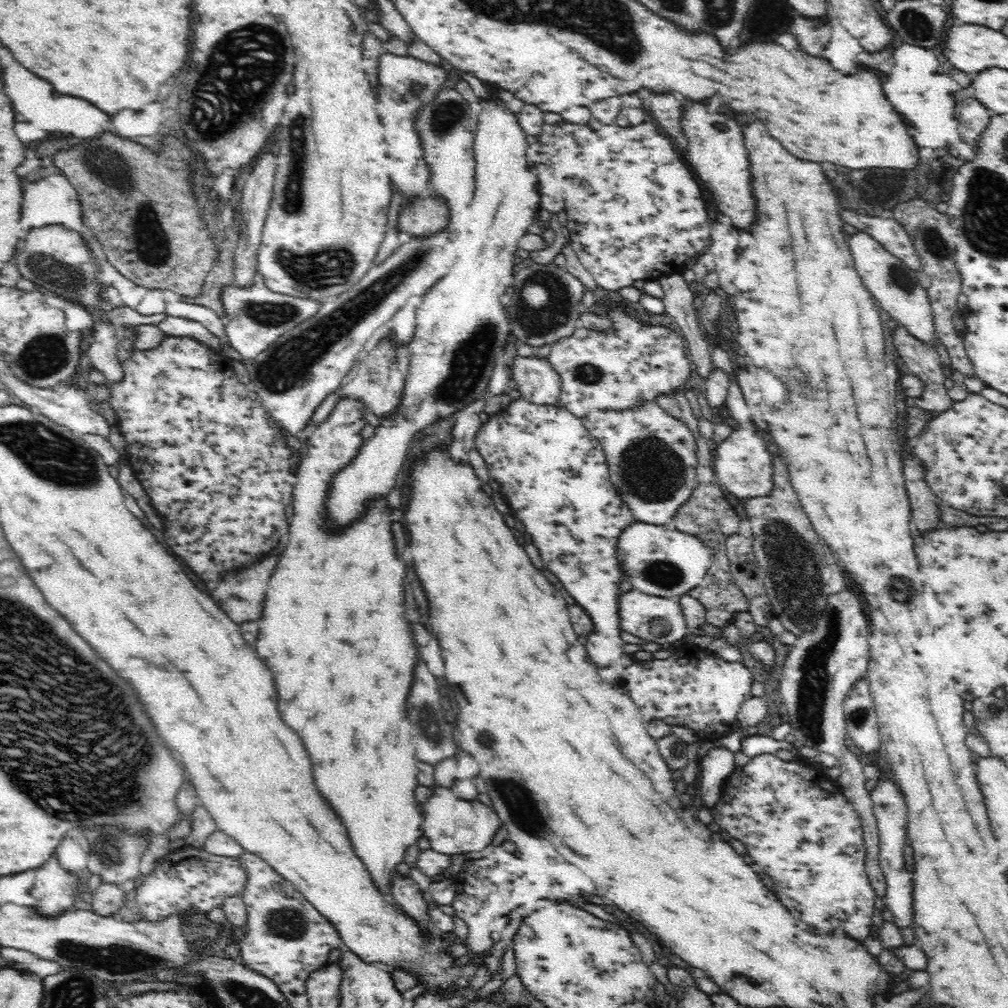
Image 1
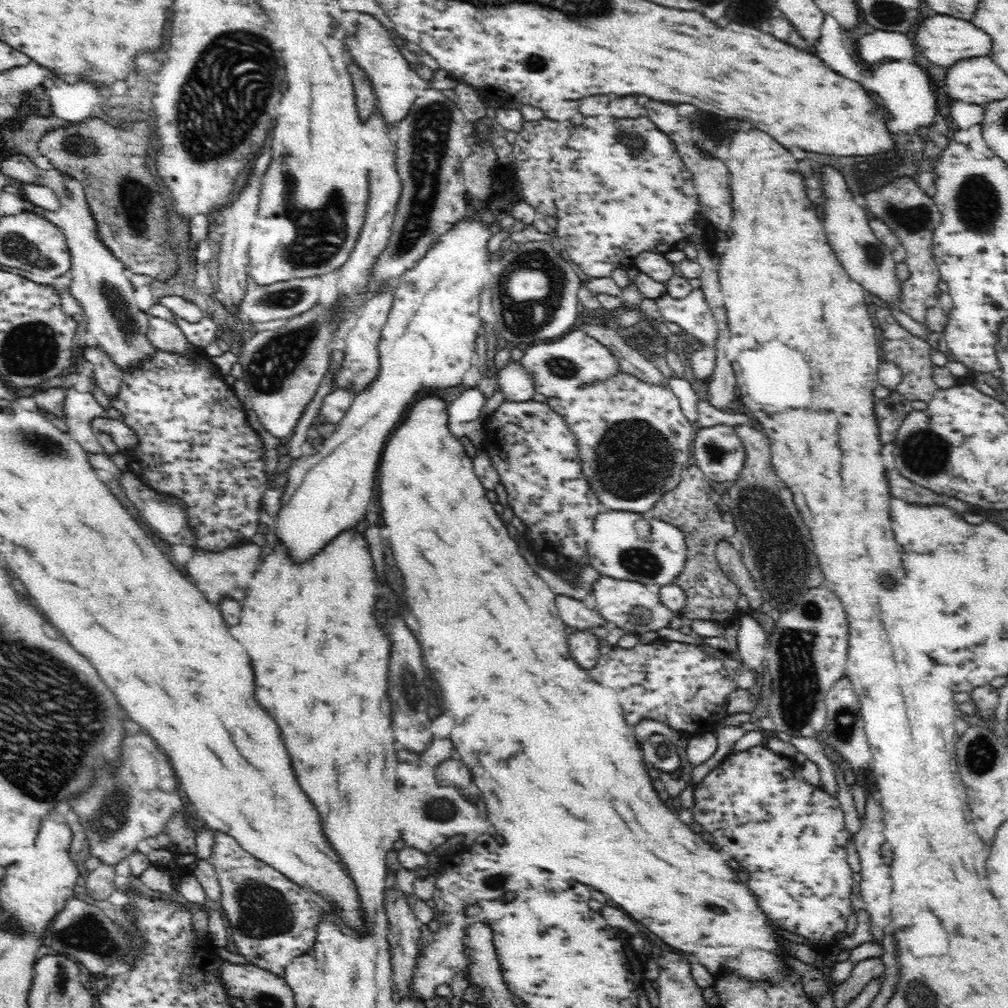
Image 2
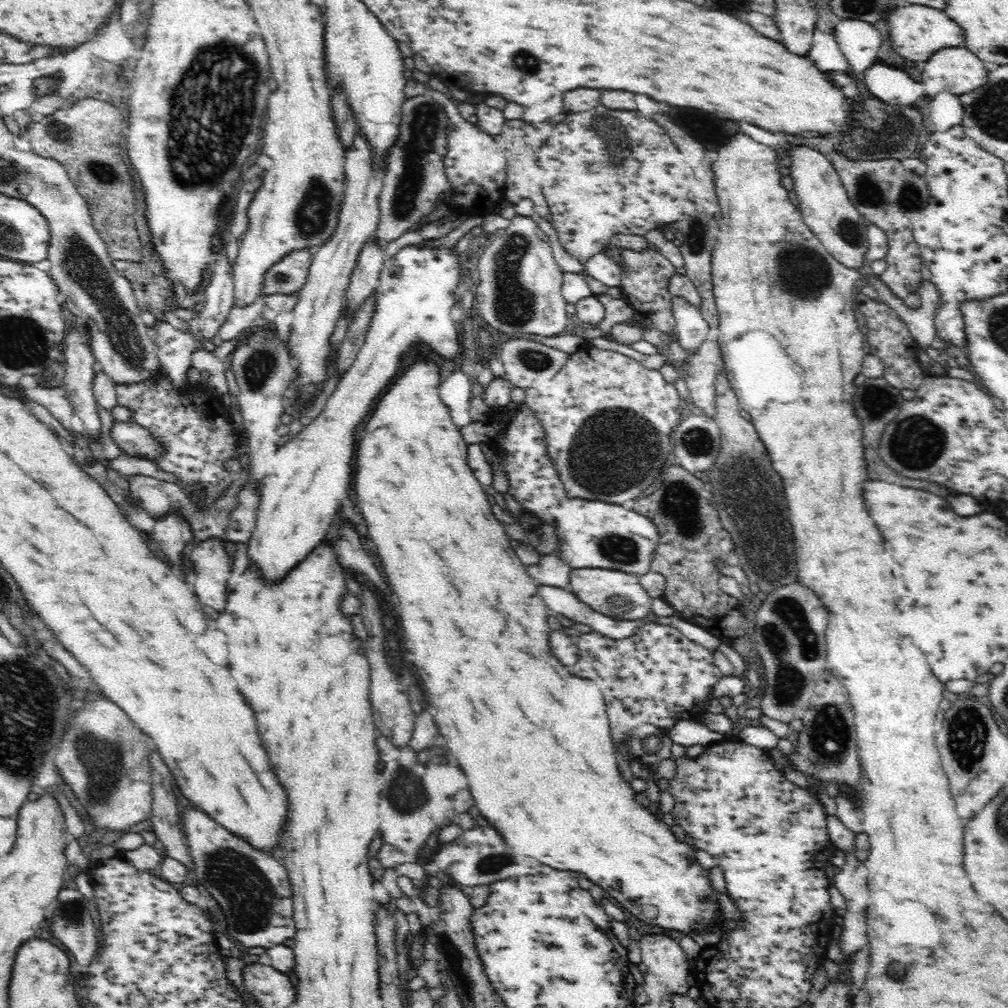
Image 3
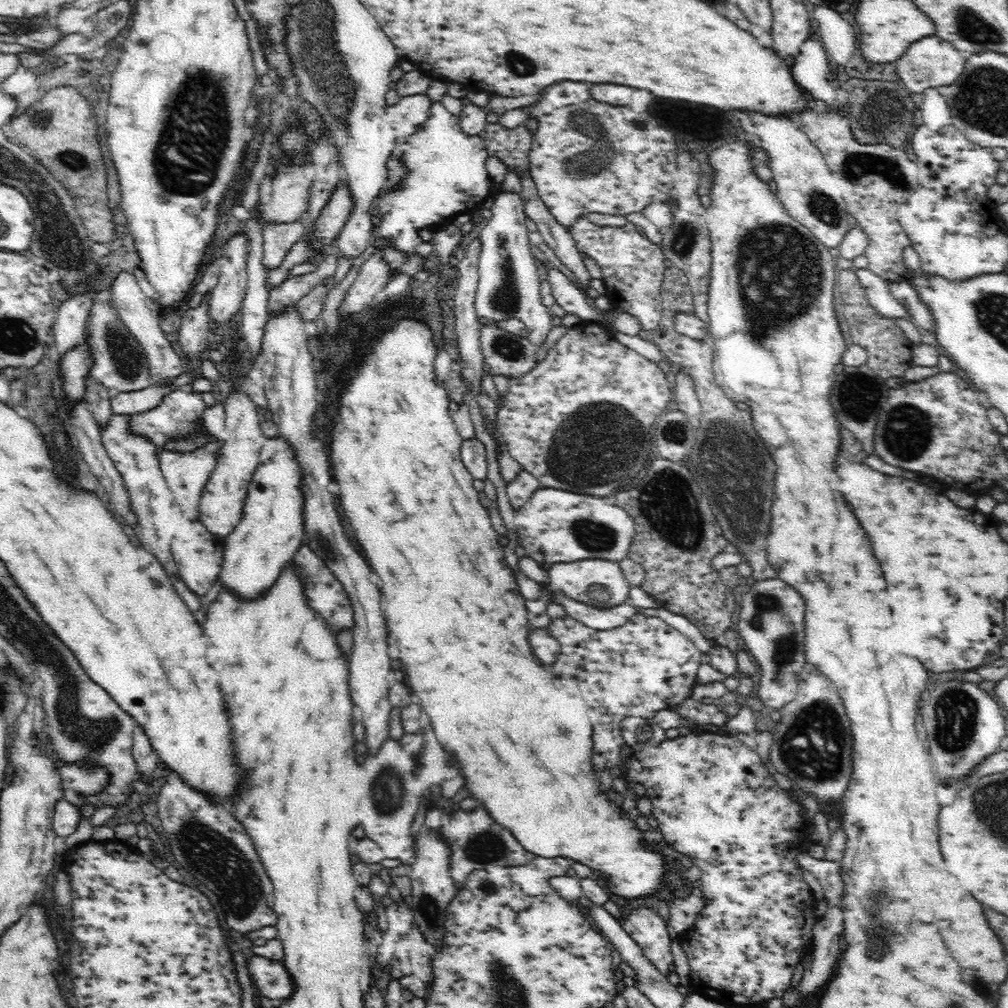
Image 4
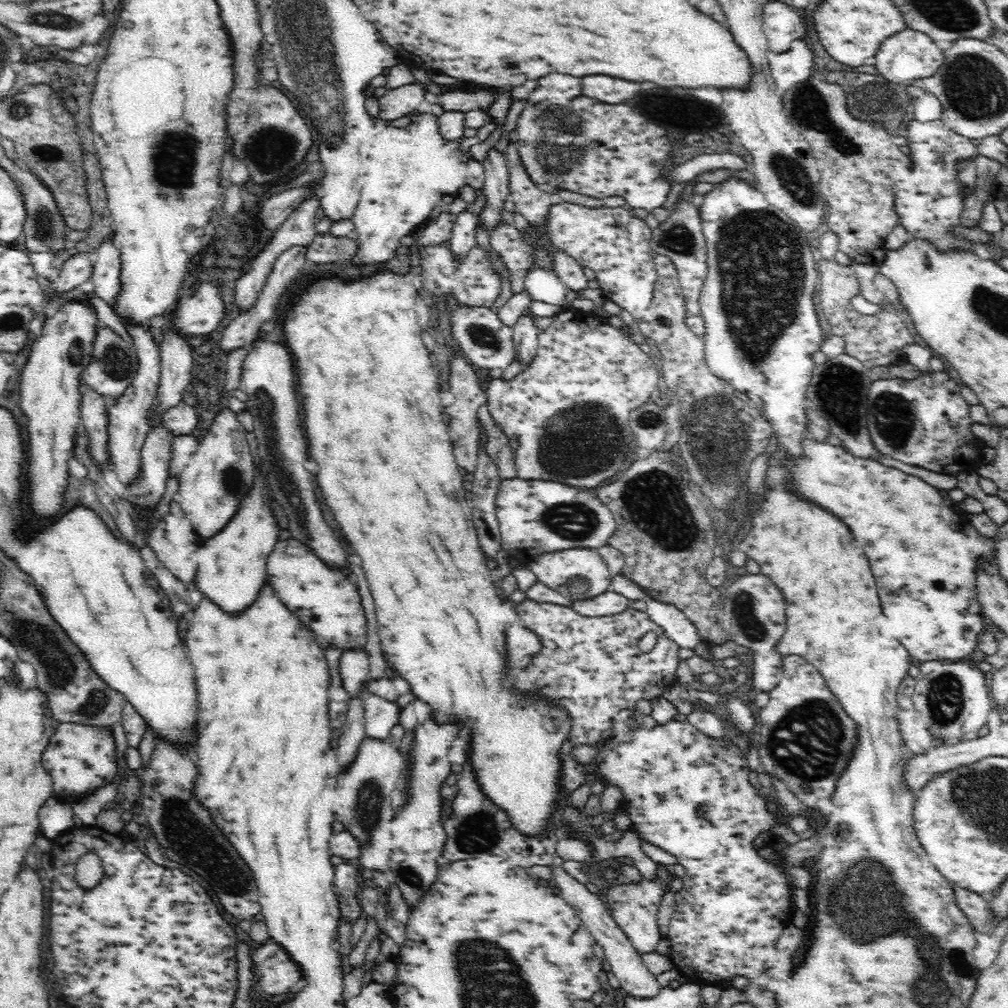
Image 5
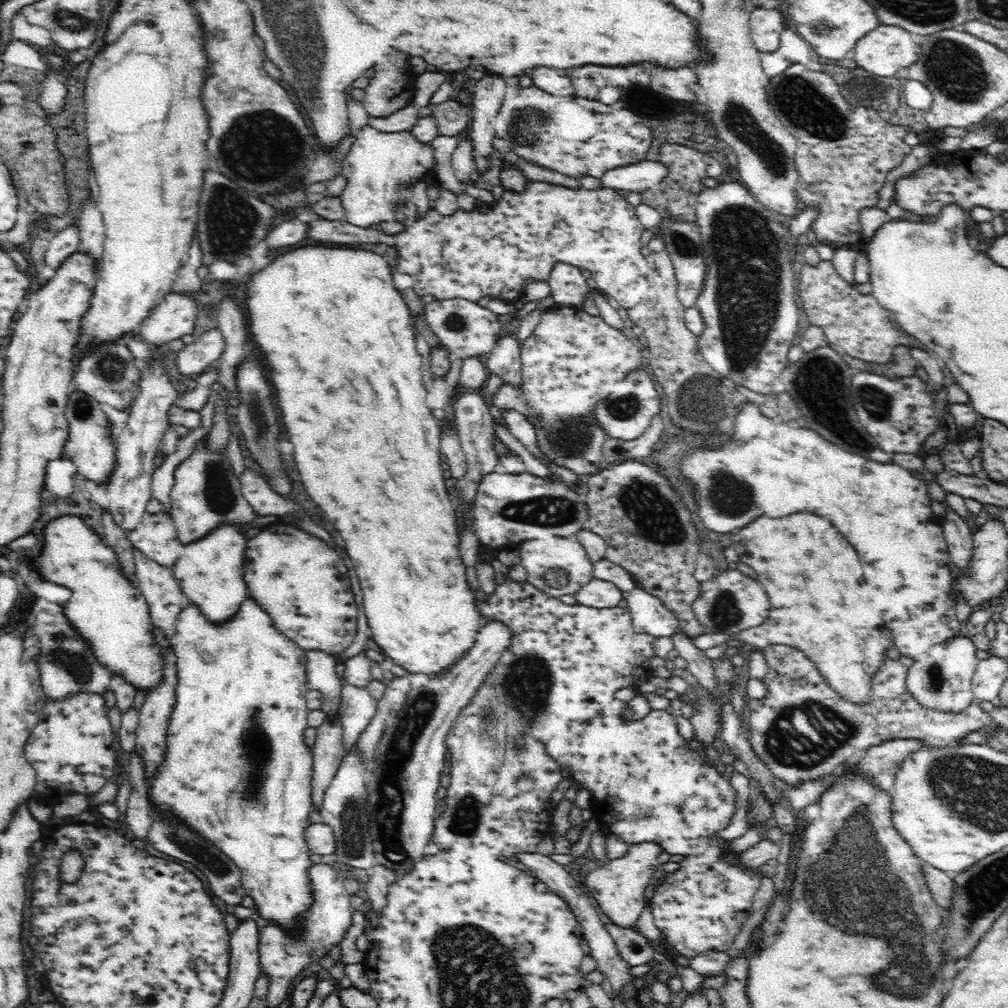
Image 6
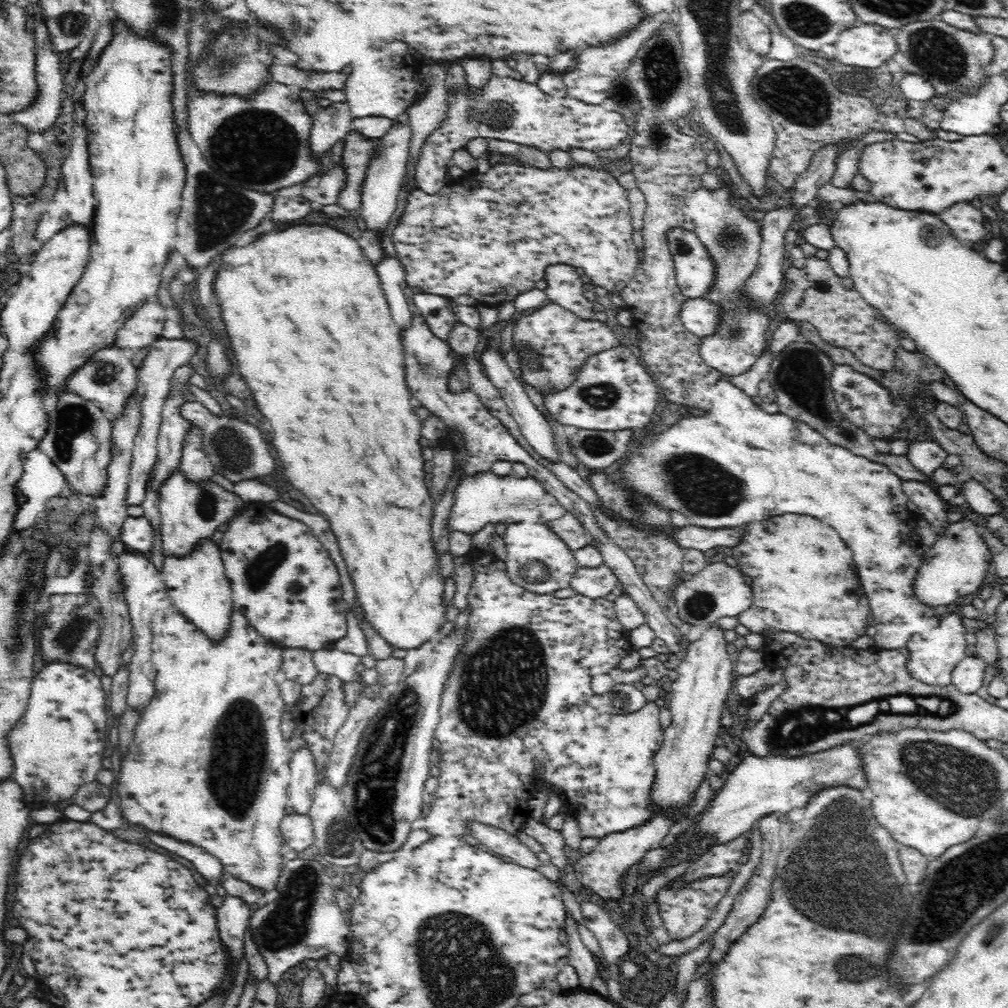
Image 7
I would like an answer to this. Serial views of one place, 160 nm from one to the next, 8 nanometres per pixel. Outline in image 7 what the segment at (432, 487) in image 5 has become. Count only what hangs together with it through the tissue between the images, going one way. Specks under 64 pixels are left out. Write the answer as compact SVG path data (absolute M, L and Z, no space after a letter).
M288 226L284 230L270 232L256 240L254 244L246 248L230 248L220 258L220 264L226 268L220 268L218 280L214 284L218 298L222 300L222 318L225 331L230 338L230 346L236 358L236 366L240 374L244 376L246 384L250 386L254 400L260 408L260 412L270 420L274 434L272 444L284 464L284 474L290 476L292 484L306 492L306 496L330 522L330 527L336 535L343 559L346 561L353 585L357 594L357 604L364 611L367 622L380 634L394 649L394 654L403 655L406 650L410 653L417 653L427 642L435 641L442 645L446 635L442 635L442 626L448 626L446 610L448 604L444 604L445 583L439 570L440 553L435 551L434 535L432 535L432 521L434 516L434 498L428 486L426 486L426 472L424 472L424 458L422 458L422 420L416 416L410 400L412 394L404 380L404 358L402 333L404 330L392 319L392 313L388 299L385 297L376 266L362 251L358 241L350 235L342 233L331 226Z

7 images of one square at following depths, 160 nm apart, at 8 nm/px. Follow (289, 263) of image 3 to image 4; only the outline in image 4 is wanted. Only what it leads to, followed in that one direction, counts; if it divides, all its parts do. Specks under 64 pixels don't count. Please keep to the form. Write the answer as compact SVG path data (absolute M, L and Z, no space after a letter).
M302 223L266 225L262 236L264 238L262 265L267 271L274 271L284 264L288 251L300 239L306 237L306 229Z

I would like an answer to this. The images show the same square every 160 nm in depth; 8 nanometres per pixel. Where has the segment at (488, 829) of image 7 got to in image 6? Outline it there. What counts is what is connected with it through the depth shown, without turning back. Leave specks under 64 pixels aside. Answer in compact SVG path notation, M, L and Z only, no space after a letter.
M522 853L521 855L518 855L516 859L518 859L519 862L522 862L522 864L526 864L533 872L532 874L538 877L544 884L547 884L550 891L553 891L565 899L567 905L575 914L579 926L583 930L583 939L589 954L594 957L596 963L598 963L597 968L606 977L608 988L620 990L622 992L626 986L634 984L633 981L636 981L635 979L637 978L631 972L632 965L627 961L624 961L622 956L620 956L615 940L605 927L604 919L600 919L598 908L590 901L590 895L586 892L584 886L576 882L564 865L556 863L548 856L539 853Z

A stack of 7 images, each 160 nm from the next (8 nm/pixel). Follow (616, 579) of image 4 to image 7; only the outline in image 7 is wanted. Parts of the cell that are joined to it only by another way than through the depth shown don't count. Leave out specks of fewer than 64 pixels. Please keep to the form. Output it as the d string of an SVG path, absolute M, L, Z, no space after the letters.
M510 523L504 542L508 550L508 562L505 564L507 576L513 585L517 584L536 594L552 594L556 590L571 587L571 580L579 569L574 550L547 524Z

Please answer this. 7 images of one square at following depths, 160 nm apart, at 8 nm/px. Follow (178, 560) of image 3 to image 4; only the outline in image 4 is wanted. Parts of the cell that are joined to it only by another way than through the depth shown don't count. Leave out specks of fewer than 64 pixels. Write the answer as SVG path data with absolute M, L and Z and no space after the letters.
M113 415L108 420L108 424L100 428L100 438L103 440L103 445L109 457L114 461L116 469L120 471L126 489L130 493L132 509L136 510L136 514L140 518L138 531L142 532L142 538L152 548L152 554L160 560L160 564L168 572L174 588L180 592L180 596L184 598L188 608L198 610L200 608L200 598L188 588L184 579L178 576L179 568L176 566L172 554L171 543L174 542L174 532L172 530L174 526L178 526L178 520L182 518L182 509L176 505L176 498L170 491L166 478L159 468L158 448L152 446L152 443L146 441L146 439L132 435L130 429L128 429L128 422L130 422L129 416Z

